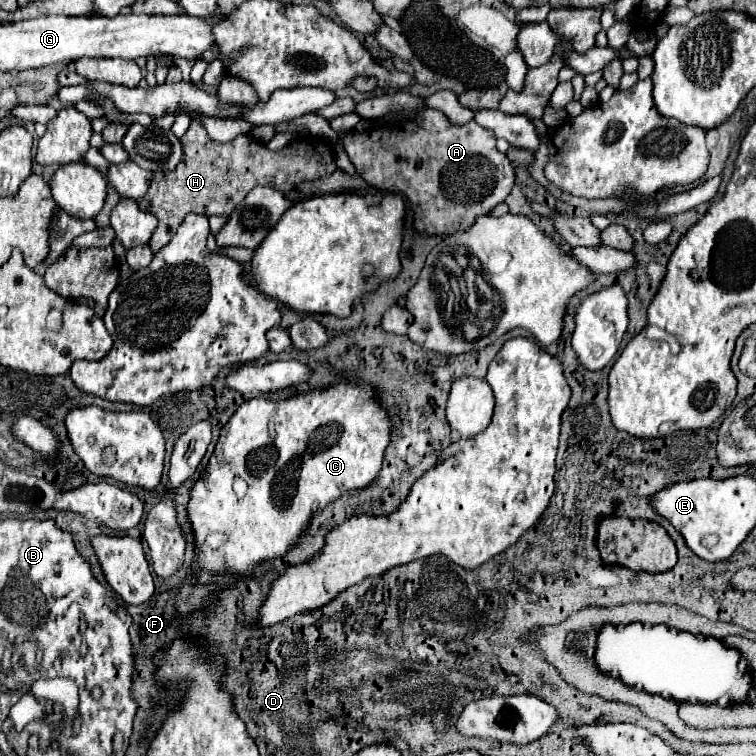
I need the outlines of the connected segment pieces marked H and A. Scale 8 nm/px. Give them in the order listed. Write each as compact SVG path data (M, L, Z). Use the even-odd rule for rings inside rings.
M193 120L187 136L181 138L181 146L185 148L181 164L173 172L153 172L149 192L139 202L143 210L153 212L159 220L149 240L153 252L159 252L165 244L169 244L175 230L189 212L203 212L205 216L229 216L253 186L273 186L279 192L287 192L303 180L315 180L323 172L337 170L331 144L325 140L317 142L317 136L313 134L299 134L283 150L273 152L261 140L249 134L239 134L227 144L213 142L203 124Z
M425 108L415 118L401 122L399 126L379 128L367 132L347 134L343 146L357 170L357 174L385 192L397 192L407 196L413 210L413 228L429 236L449 236L457 230L467 230L477 216L489 214L493 206L503 202L515 182L513 164L507 154L501 154L495 146L493 132L481 128L475 120L467 124L451 124L441 110Z

